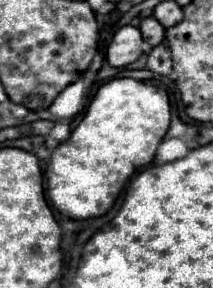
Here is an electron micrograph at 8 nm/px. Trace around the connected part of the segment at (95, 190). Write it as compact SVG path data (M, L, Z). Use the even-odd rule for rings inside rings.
M116 78L100 86L82 122L68 140L52 152L46 168L46 186L52 206L72 218L104 216L132 174L154 160L158 144L170 126L170 102L162 88L132 78Z

